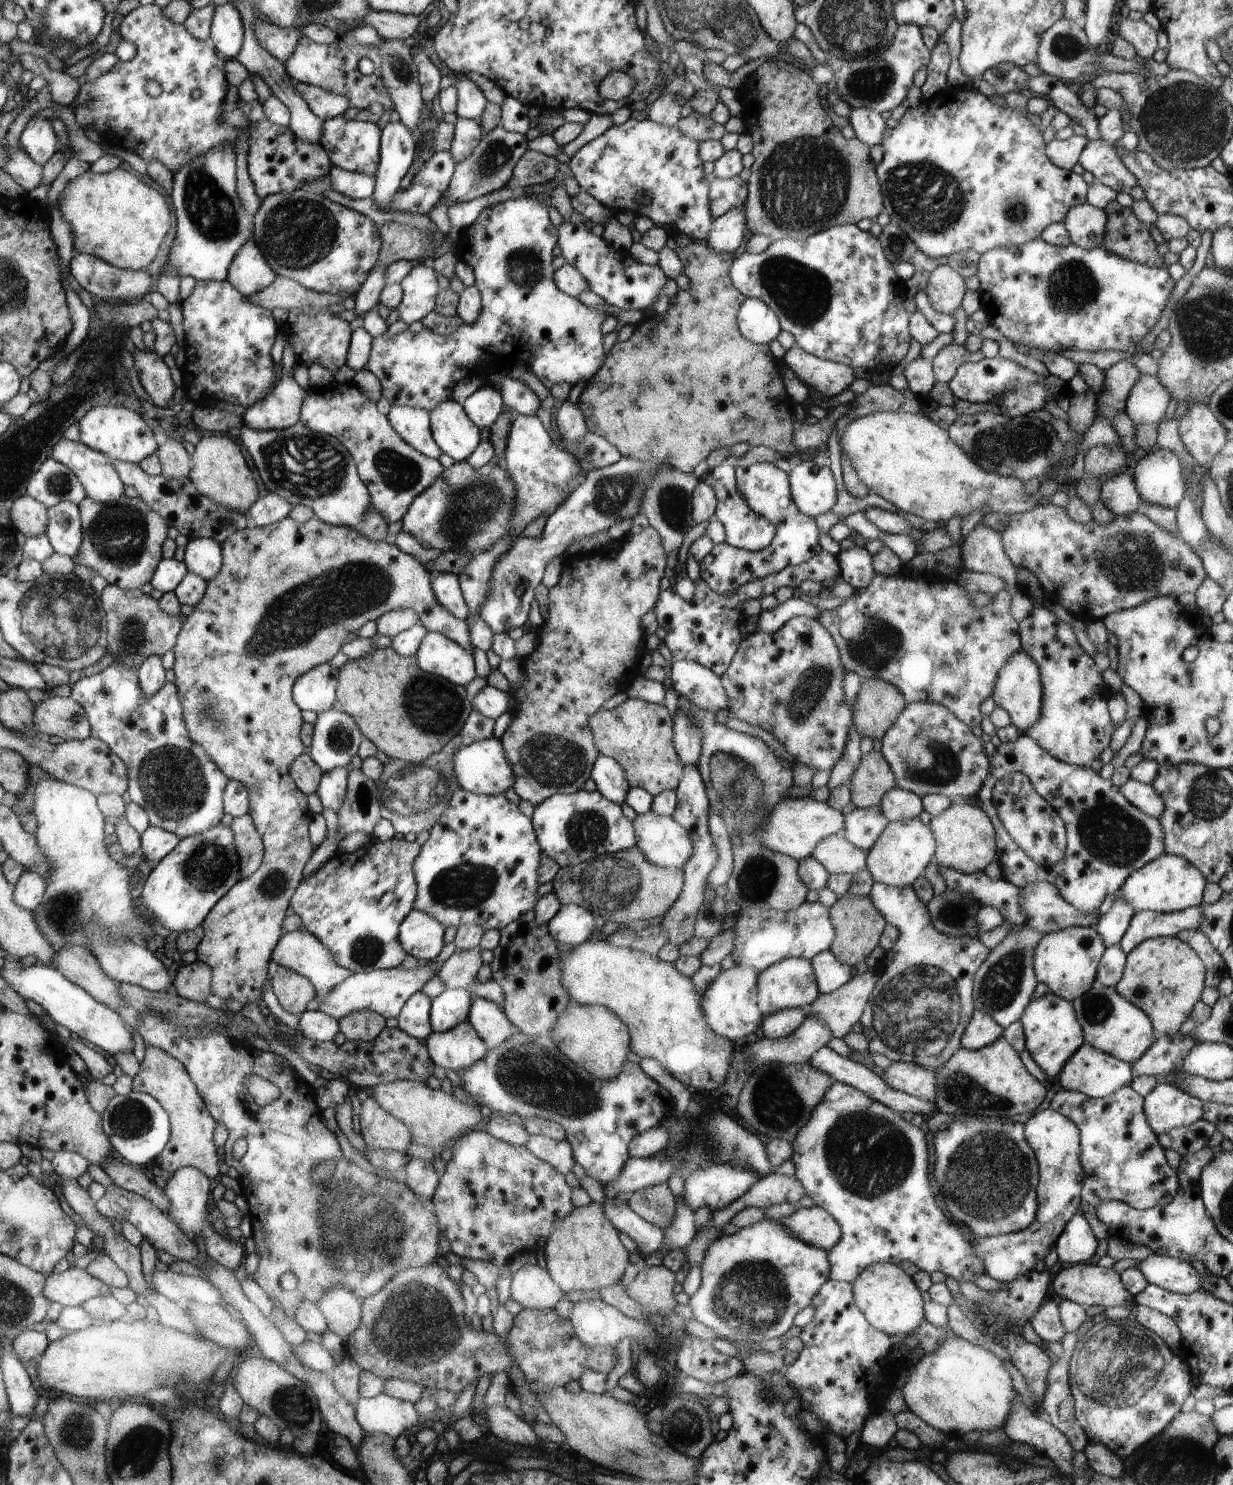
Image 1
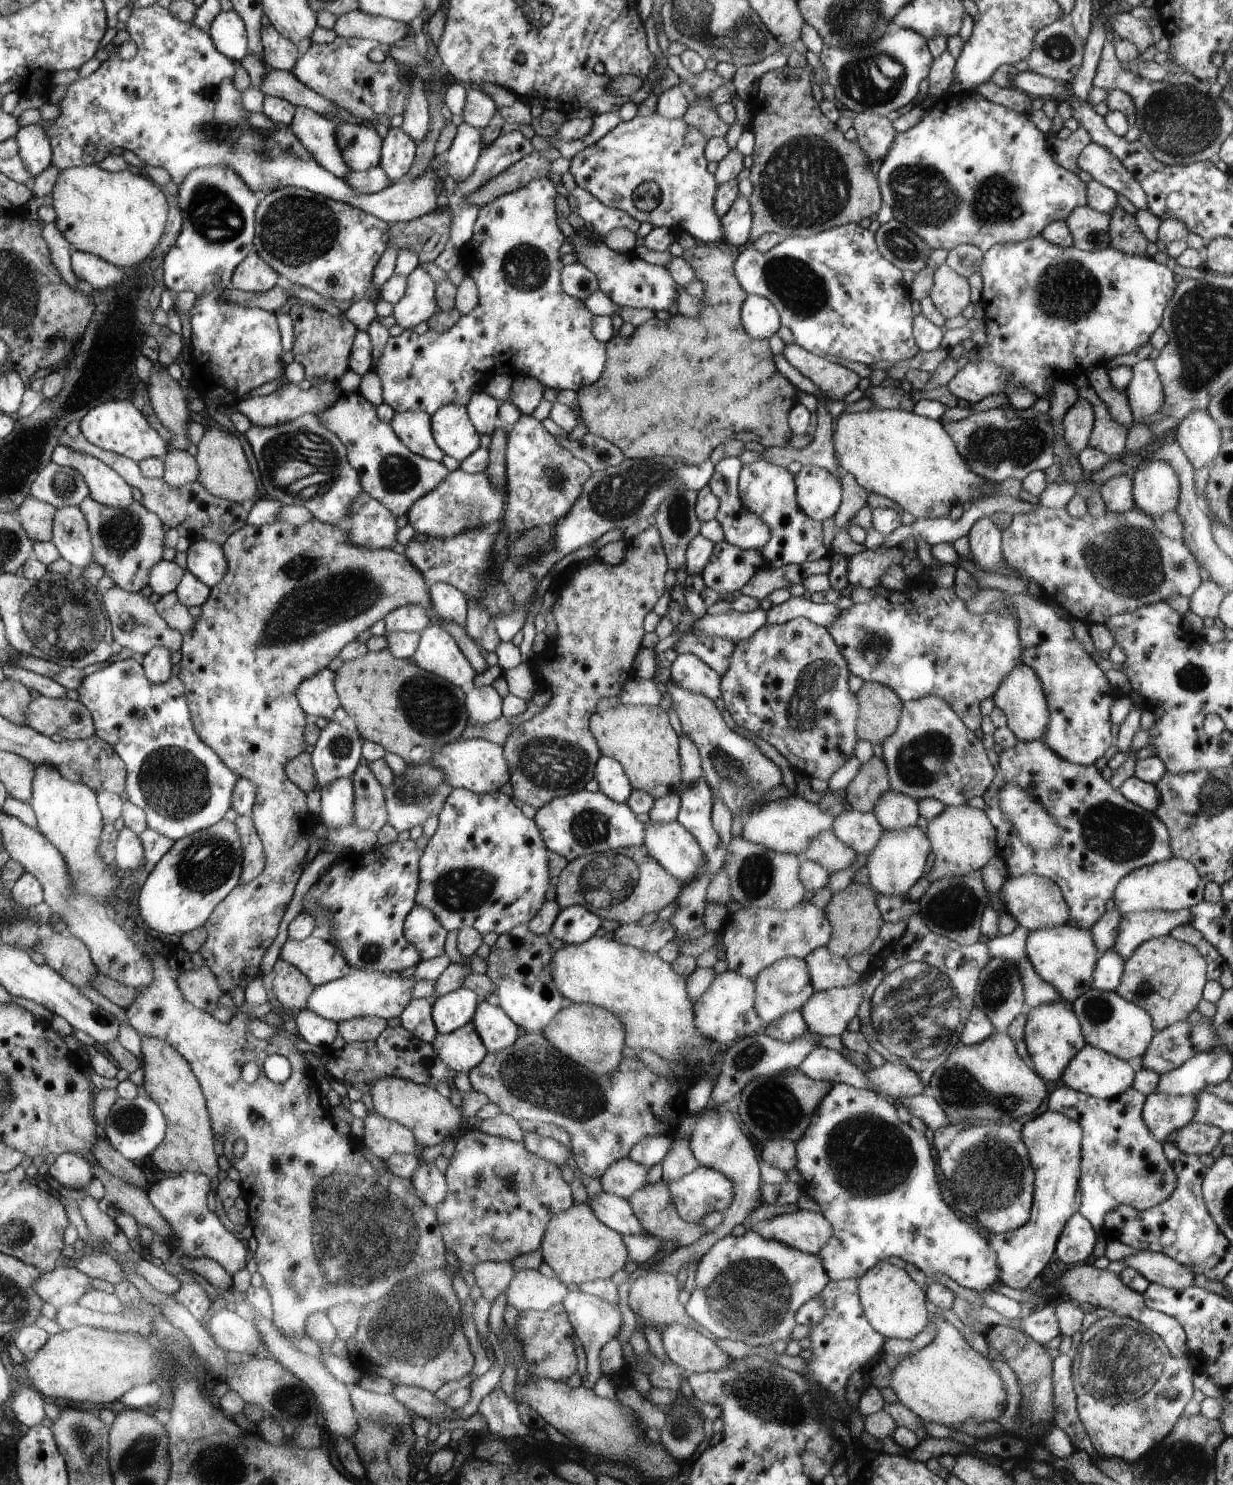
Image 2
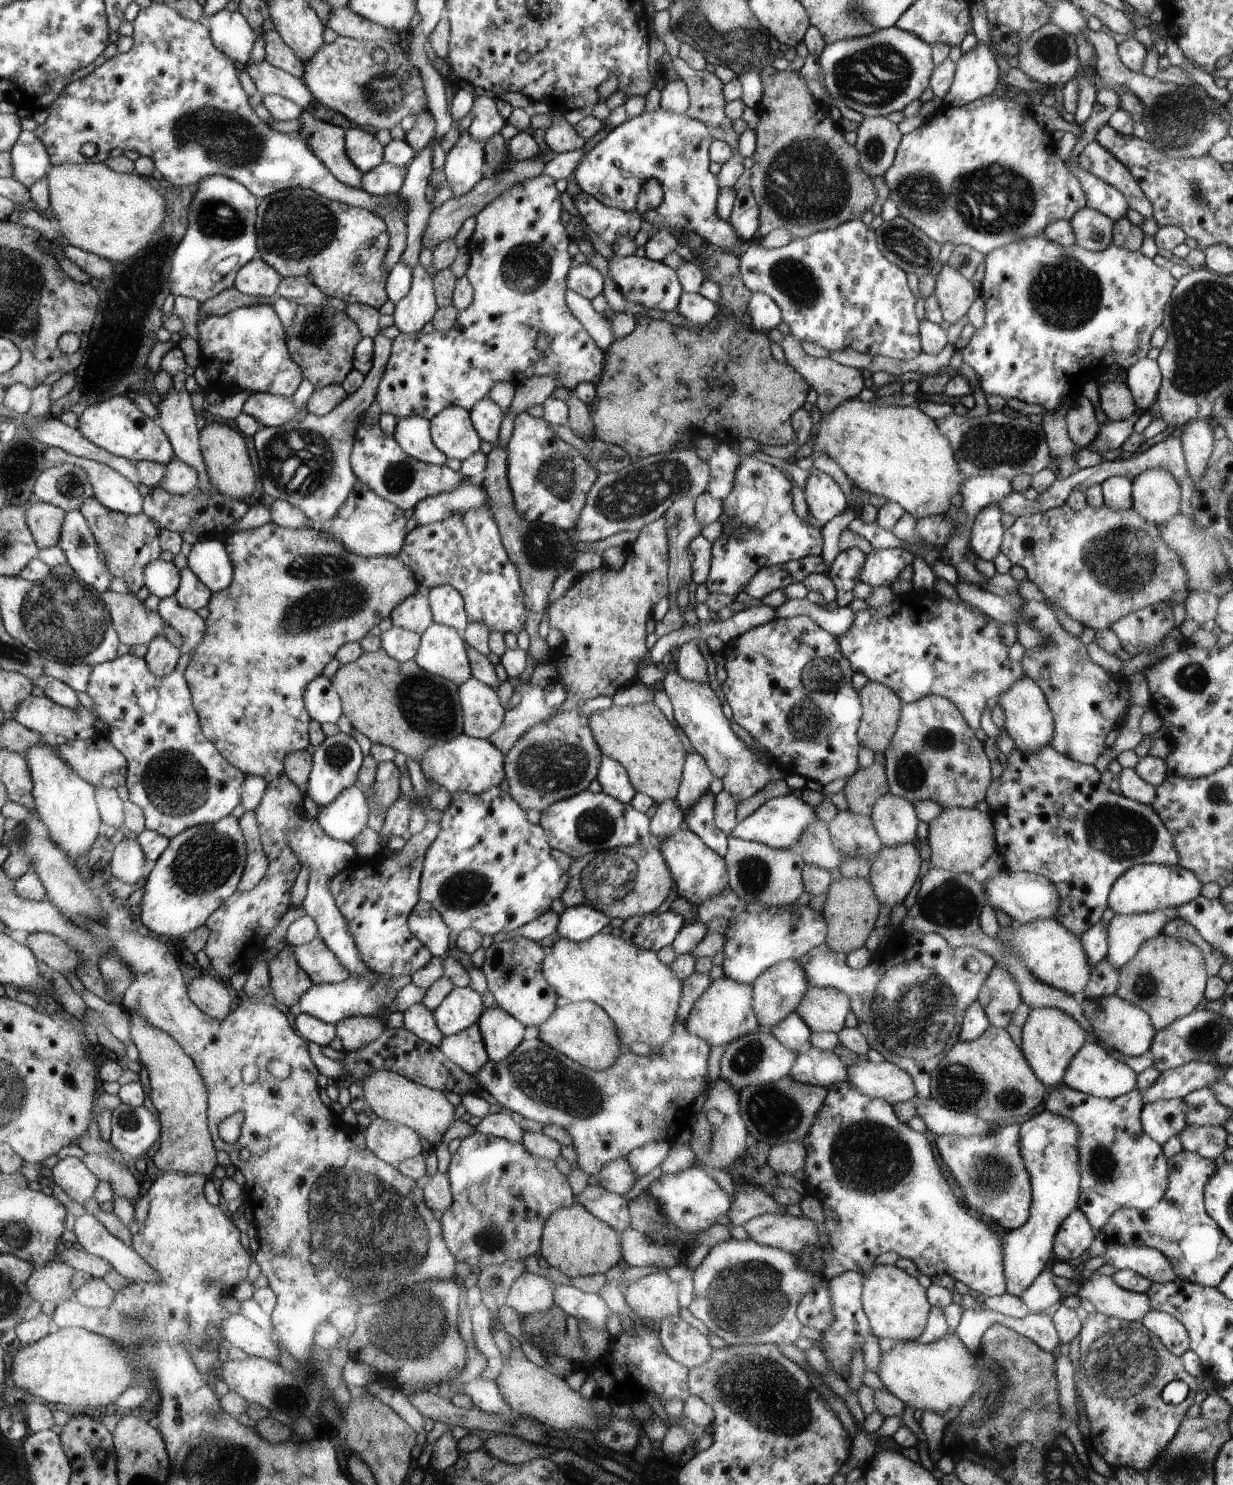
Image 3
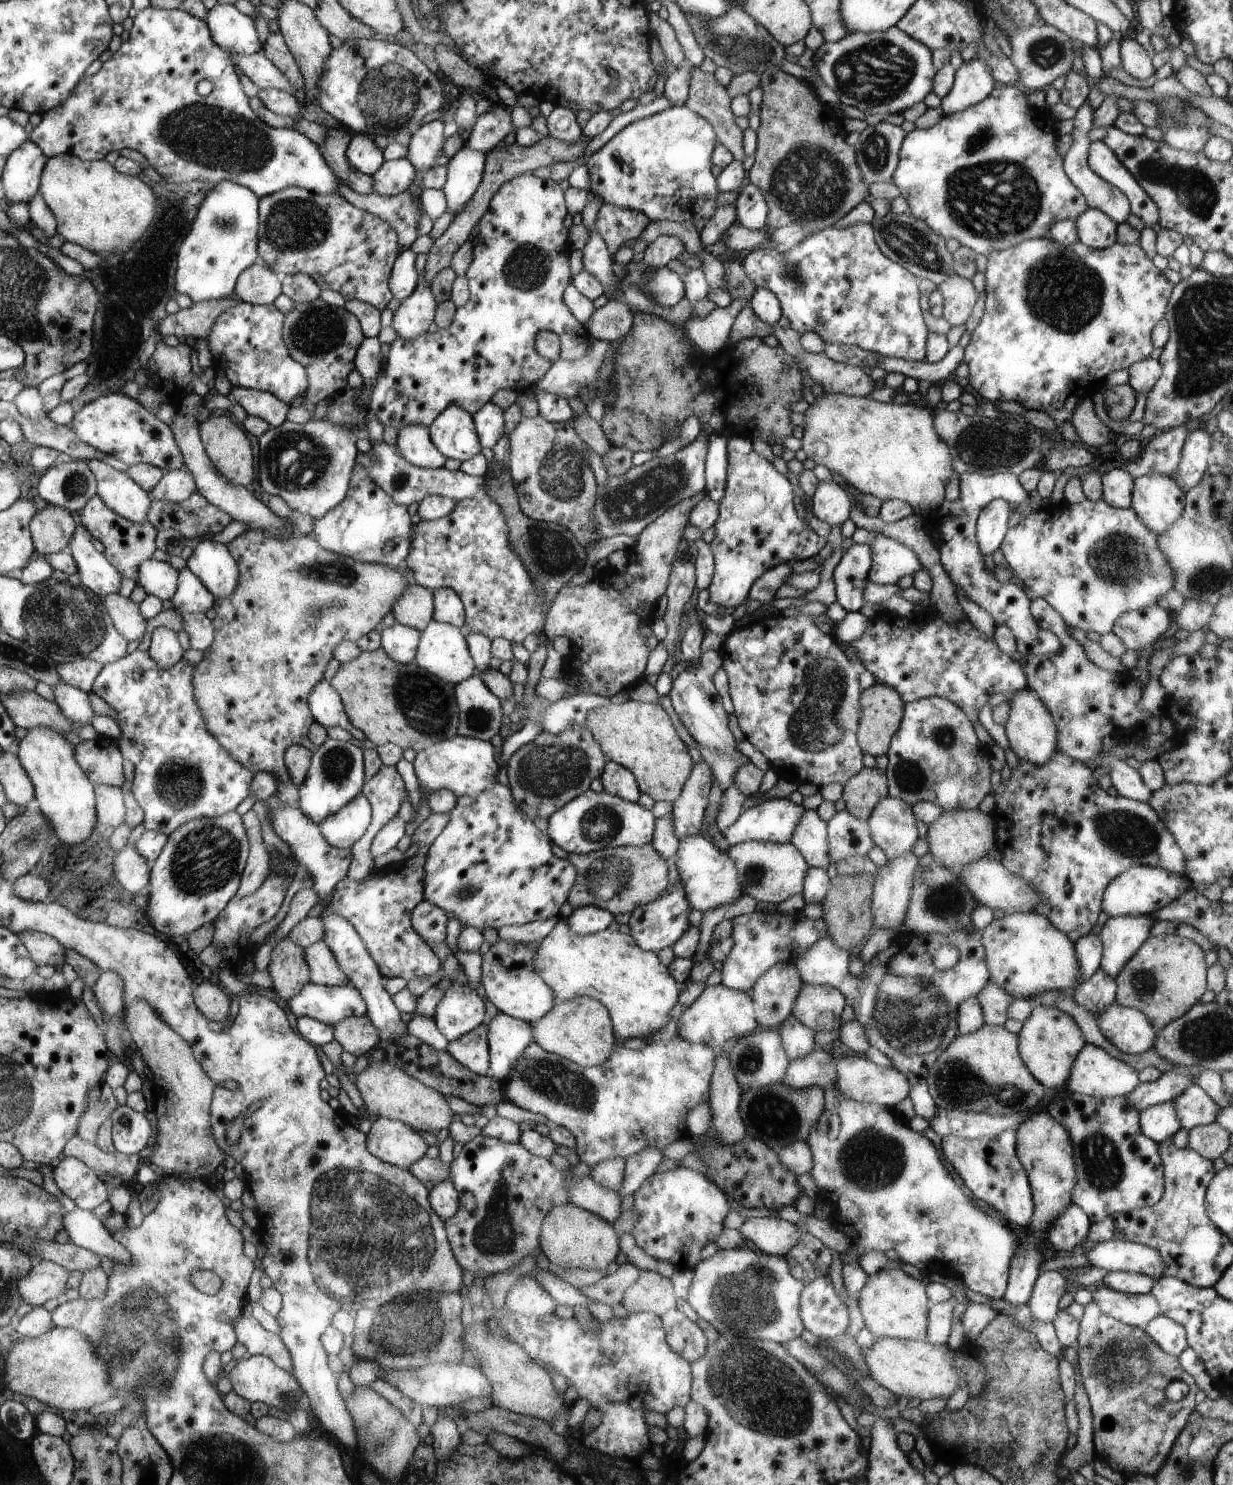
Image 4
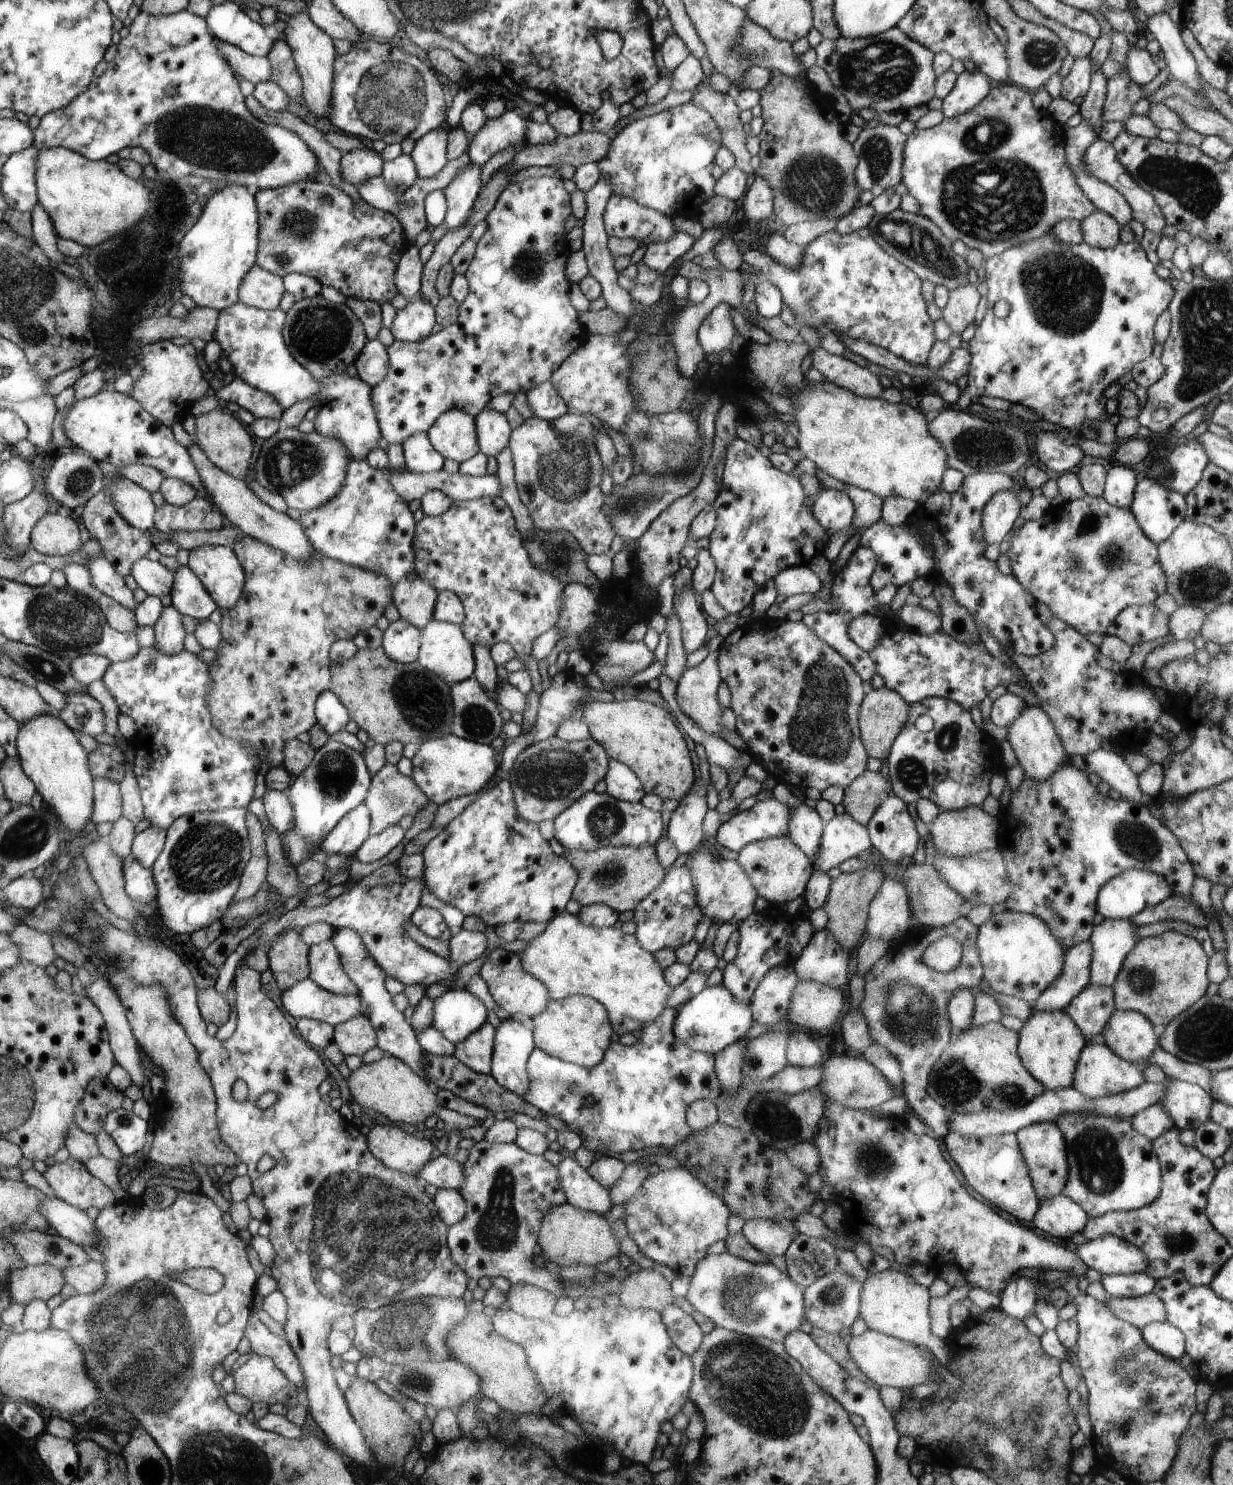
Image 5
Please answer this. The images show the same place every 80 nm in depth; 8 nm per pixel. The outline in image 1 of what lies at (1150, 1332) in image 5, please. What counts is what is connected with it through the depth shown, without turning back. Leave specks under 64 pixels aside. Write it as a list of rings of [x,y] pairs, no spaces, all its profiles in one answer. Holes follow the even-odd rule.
[[[1134,1303],[1130,1308],[1136,1315],[1138,1321],[1144,1328],[1156,1333],[1162,1340],[1176,1352],[1176,1348],[1182,1340],[1182,1335],[1178,1325],[1169,1316],[1157,1310]]]

